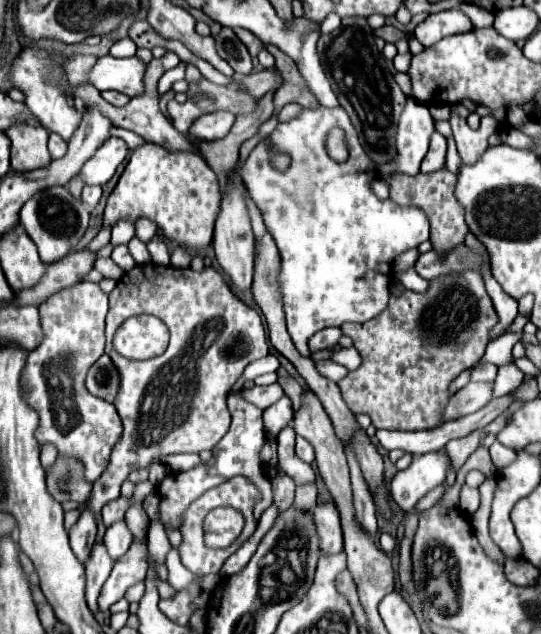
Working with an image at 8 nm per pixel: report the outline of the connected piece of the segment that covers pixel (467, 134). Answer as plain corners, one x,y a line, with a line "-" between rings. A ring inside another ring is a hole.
450,105
452,113
450,113
450,125
454,131
454,139
456,139
456,147
460,153
462,163
474,163
484,149
488,147
488,139
491,134
496,132
499,128
499,123
492,116
485,116
481,118
481,126
472,131
466,123
466,119
460,119
460,115
456,115
456,105

